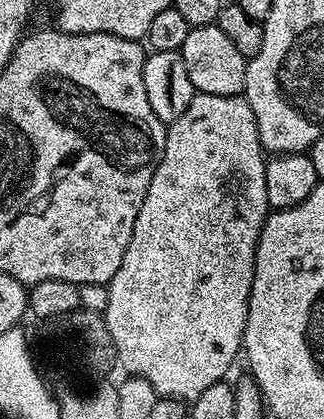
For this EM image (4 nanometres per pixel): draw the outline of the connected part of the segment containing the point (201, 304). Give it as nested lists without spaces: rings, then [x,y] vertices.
[[[196,93],[190,99],[190,107],[186,107],[186,111],[182,111],[182,115],[178,115],[178,119],[171,122],[171,124],[167,126],[167,130],[166,147],[162,151],[162,159],[154,171],[154,179],[150,179],[150,187],[146,191],[146,199],[142,199],[142,211],[138,211],[138,219],[134,219],[134,235],[130,235],[130,247],[126,247],[126,255],[122,255],[122,267],[118,267],[118,272],[114,274],[114,279],[107,284],[110,303],[106,303],[106,311],[102,316],[104,322],[108,325],[110,335],[114,339],[116,360],[119,368],[124,368],[125,370],[123,372],[125,374],[146,379],[146,383],[150,383],[150,387],[154,387],[154,391],[161,398],[191,403],[196,400],[198,395],[202,395],[202,391],[206,391],[206,387],[214,387],[214,383],[225,380],[225,378],[229,376],[227,374],[228,368],[235,363],[236,356],[239,358],[242,353],[244,328],[246,327],[246,319],[248,318],[248,300],[252,294],[252,280],[254,279],[254,267],[256,266],[256,244],[260,238],[260,232],[264,226],[264,221],[268,218],[270,212],[268,200],[266,199],[266,171],[264,170],[266,150],[264,146],[260,144],[258,123],[254,119],[254,111],[250,111],[250,103],[242,95],[231,97],[230,95],[206,95],[205,93]]]

